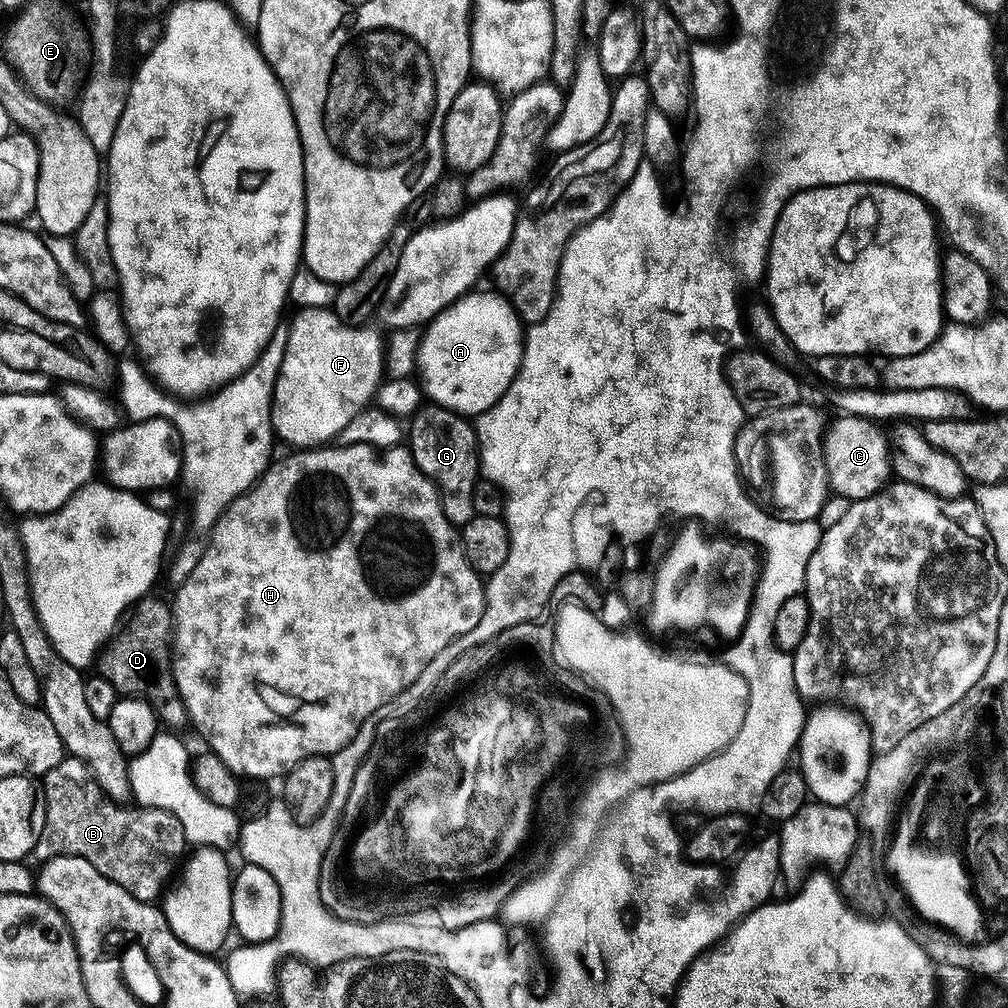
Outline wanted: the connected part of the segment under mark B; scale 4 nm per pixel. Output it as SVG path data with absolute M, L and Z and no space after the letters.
M70 755L44 775L42 787L46 822L36 843L37 861L53 860L55 856L86 858L98 874L118 882L134 898L149 902L161 899L167 880L186 849L182 822L174 814L115 804L98 786L88 767Z

